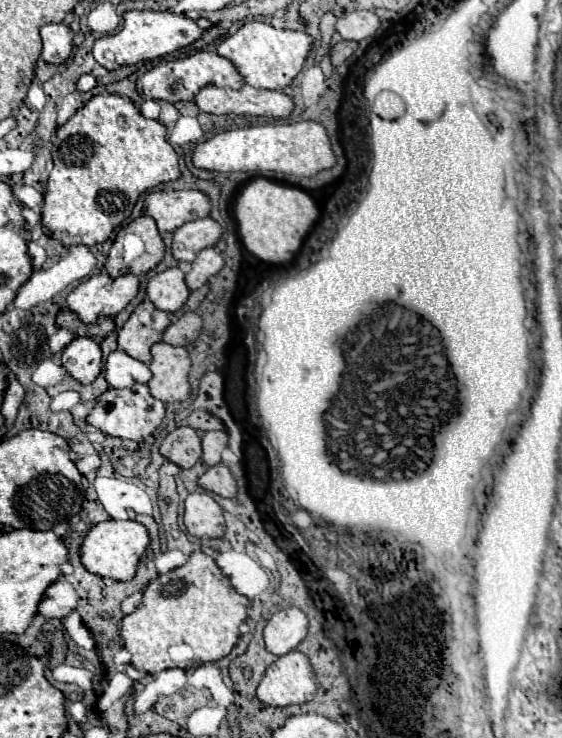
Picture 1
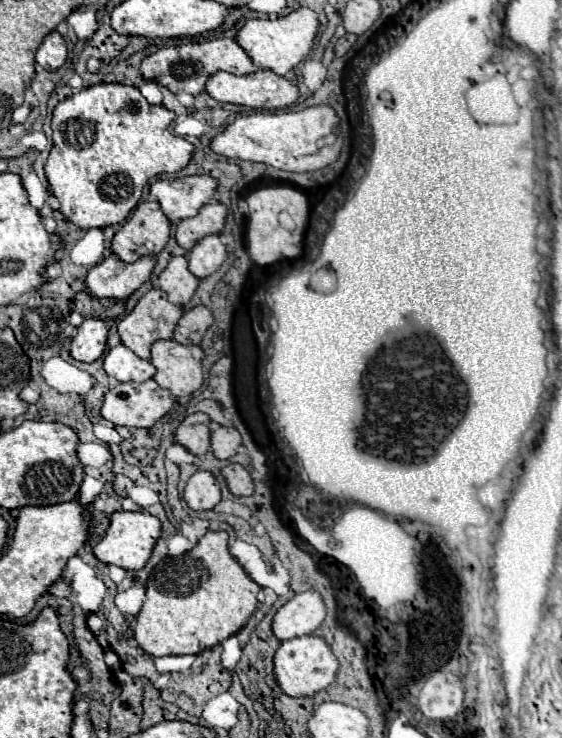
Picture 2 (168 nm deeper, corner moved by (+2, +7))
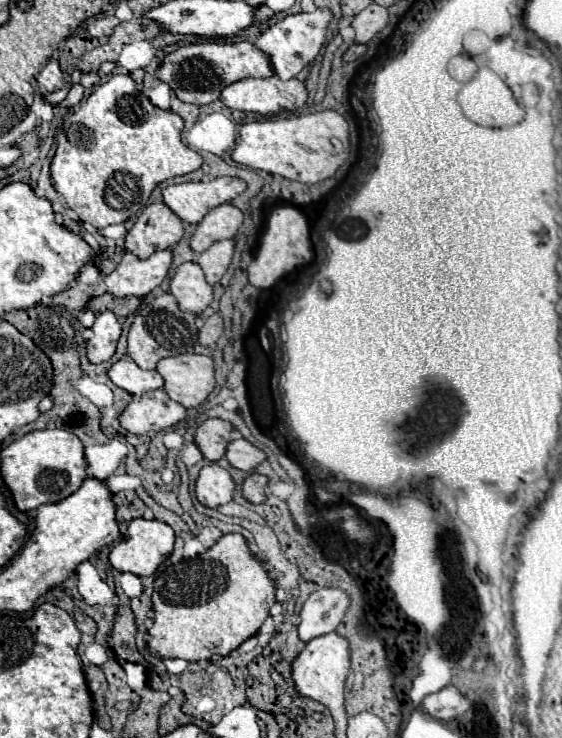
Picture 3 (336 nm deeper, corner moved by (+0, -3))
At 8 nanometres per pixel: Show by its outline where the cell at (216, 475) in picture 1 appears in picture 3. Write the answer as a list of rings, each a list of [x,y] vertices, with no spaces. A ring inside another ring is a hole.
[[[249,474],[243,482],[243,498],[251,504],[261,504],[265,500],[263,488],[267,484],[267,478],[261,474]]]

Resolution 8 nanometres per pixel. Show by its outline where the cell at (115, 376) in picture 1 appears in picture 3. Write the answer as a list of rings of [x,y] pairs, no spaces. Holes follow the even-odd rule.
[[[129,356],[115,362],[109,368],[107,376],[115,386],[127,390],[133,396],[139,396],[143,392],[157,390],[163,386],[163,378],[159,376],[157,370],[141,370]]]

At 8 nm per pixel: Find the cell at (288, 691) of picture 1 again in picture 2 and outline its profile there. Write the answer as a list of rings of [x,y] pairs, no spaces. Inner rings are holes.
[[[299,636],[285,640],[275,654],[275,676],[281,690],[289,696],[313,696],[319,690],[325,690],[337,676],[339,662],[331,652],[331,646],[325,638],[319,636]]]

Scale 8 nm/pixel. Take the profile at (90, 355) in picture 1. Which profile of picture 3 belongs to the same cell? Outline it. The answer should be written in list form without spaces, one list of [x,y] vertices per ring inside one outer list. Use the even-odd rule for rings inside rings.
[[[103,312],[95,318],[93,338],[87,342],[87,358],[91,364],[101,364],[115,354],[117,340],[121,336],[121,324],[113,312]]]

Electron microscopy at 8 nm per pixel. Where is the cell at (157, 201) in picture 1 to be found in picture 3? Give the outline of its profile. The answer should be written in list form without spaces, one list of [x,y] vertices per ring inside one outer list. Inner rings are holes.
[[[213,178],[201,182],[171,184],[163,188],[163,202],[173,214],[187,224],[199,224],[203,216],[221,204],[231,202],[245,190],[245,182],[239,178]]]

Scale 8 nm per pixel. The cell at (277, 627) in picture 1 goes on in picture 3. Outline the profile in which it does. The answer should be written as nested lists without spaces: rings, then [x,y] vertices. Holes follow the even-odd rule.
[[[321,588],[313,592],[303,608],[301,608],[301,622],[297,626],[297,634],[301,642],[309,642],[311,638],[335,632],[339,626],[345,610],[349,606],[349,598],[343,590],[337,588]]]

